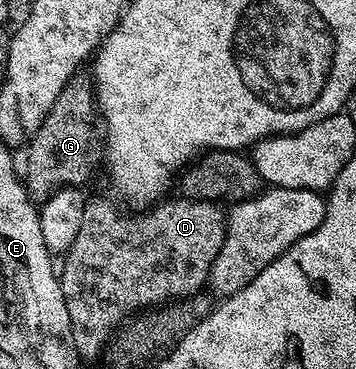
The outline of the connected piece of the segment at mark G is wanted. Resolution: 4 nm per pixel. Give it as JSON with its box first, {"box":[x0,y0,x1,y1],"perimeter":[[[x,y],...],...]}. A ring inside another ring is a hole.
{"box":[25,72,97,204],"perimeter":[[[80,72],[74,74],[69,80],[69,84],[65,84],[65,88],[61,92],[61,96],[57,96],[57,104],[53,104],[53,108],[49,108],[49,116],[45,116],[45,120],[41,124],[41,128],[30,135],[29,141],[26,143],[25,151],[27,150],[27,178],[25,174],[25,185],[28,194],[36,203],[42,204],[52,193],[66,187],[68,184],[83,184],[87,177],[91,174],[91,165],[95,162],[95,122],[97,126],[97,103],[95,100],[95,87],[92,79],[85,76],[86,73]]]}

